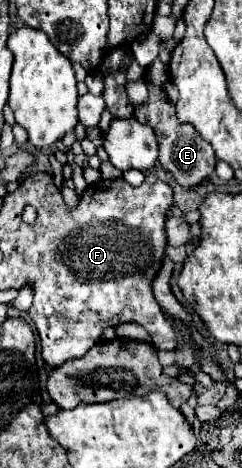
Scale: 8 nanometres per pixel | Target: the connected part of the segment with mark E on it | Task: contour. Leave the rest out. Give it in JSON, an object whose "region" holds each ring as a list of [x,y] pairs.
{"region":[[[154,60],[150,64],[150,68],[146,70],[144,80],[150,86],[150,98],[148,98],[146,106],[140,106],[134,110],[134,116],[142,124],[152,126],[152,130],[158,138],[158,146],[160,146],[158,160],[172,174],[172,178],[184,188],[206,180],[210,174],[214,174],[214,166],[216,166],[214,148],[200,136],[200,132],[192,124],[184,124],[176,118],[176,106],[170,100],[166,100],[166,94],[162,90],[162,82],[166,82],[166,66],[160,60]]]}

